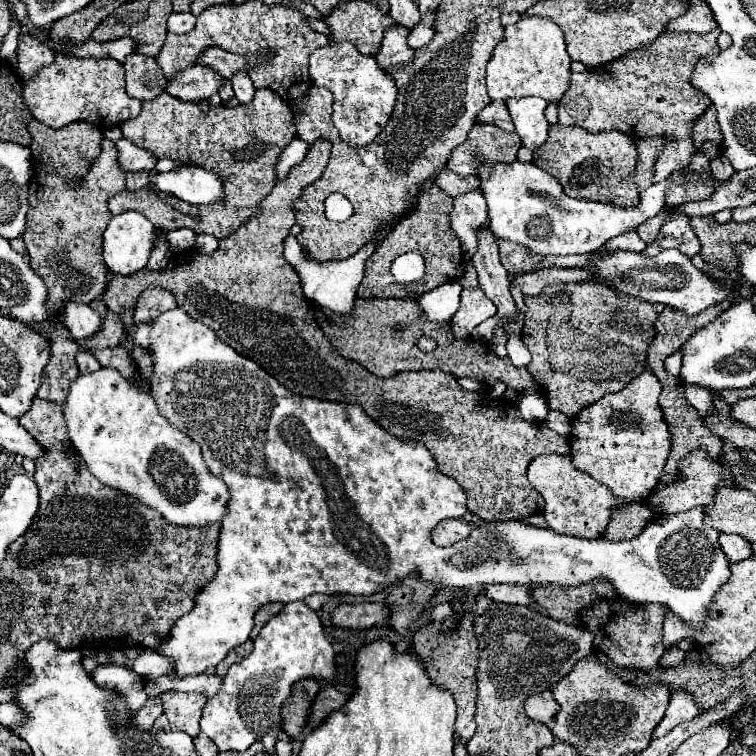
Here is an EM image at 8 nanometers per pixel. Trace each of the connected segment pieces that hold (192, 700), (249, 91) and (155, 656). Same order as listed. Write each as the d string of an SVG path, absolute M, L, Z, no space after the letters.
M166 691L160 693L164 715L170 721L172 731L186 731L188 735L198 735L200 727L198 721L202 717L202 709L206 705L206 697L200 693L180 693L180 691Z
M238 73L234 79L232 79L232 87L234 87L234 93L236 93L236 99L240 103L250 103L254 99L254 85L250 81L250 77L246 73Z
M140 649L138 657L132 663L132 669L140 677L162 677L170 675L176 667L176 661L172 657L164 657L152 649Z

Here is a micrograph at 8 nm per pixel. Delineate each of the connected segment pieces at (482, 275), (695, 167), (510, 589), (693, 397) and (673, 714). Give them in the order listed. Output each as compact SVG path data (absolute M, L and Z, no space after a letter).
M486 225L478 227L476 237L478 237L478 251L472 257L472 265L476 267L478 283L484 289L484 293L492 299L492 303L498 307L496 317L500 321L512 319L512 317L516 317L518 307L508 289L510 279L508 279L508 271L500 263L496 237L492 237L492 233Z
M696 153L696 155L692 157L692 163L688 165L688 173L690 173L690 175L692 175L692 173L704 173L708 167L710 167L708 157L706 157L704 153Z
M484 585L480 589L488 599L508 603L508 605L530 605L530 587L520 585Z
M686 385L686 399L690 401L690 405L704 417L706 413L710 413L712 407L712 399L710 399L710 391L700 387L700 385Z
M684 691L672 693L670 703L668 703L668 709L666 709L666 715L664 715L662 721L654 727L652 739L658 739L658 737L668 735L676 725L680 725L680 723L690 721L692 717L696 717L696 713L700 713L700 711L698 711L696 703L692 701L692 695L688 695L688 693L684 693Z

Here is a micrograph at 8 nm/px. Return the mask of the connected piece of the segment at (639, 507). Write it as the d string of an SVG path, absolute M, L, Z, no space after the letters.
M624 503L620 507L614 507L610 523L604 531L604 539L610 541L632 539L644 531L650 519L652 519L652 511L644 503Z

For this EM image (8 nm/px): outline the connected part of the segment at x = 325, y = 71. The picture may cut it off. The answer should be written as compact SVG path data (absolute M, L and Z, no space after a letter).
M330 41L326 47L316 49L310 55L308 69L312 83L318 87L326 87L334 97L332 123L338 129L340 139L350 147L362 147L372 143L372 139L384 129L394 111L398 97L398 87L394 79L376 65L374 57L362 55L348 41Z

